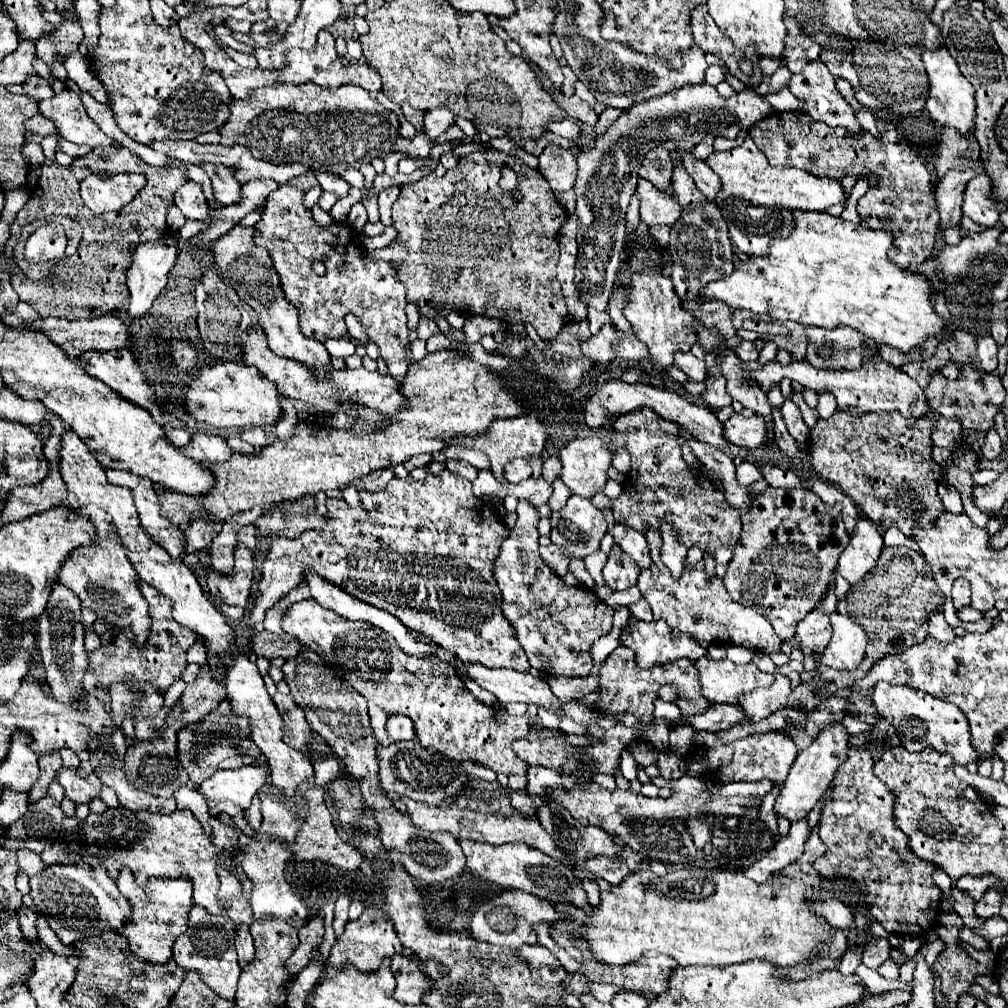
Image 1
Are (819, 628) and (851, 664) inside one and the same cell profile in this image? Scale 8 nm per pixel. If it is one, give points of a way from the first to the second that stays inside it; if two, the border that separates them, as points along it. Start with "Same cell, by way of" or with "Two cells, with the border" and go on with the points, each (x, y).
Two cells, with the border (819, 656), (823, 655), (823, 652), (827, 649), (828, 643), (831, 641), (832, 628), (830, 625), (829, 616), (832, 614), (832, 611), (836, 611)

